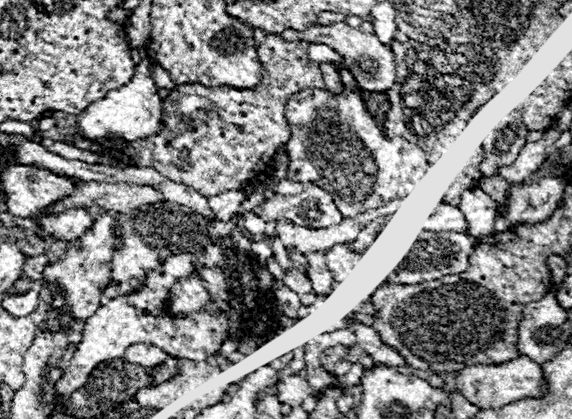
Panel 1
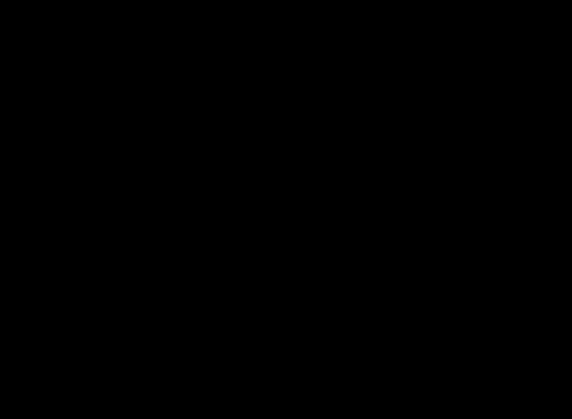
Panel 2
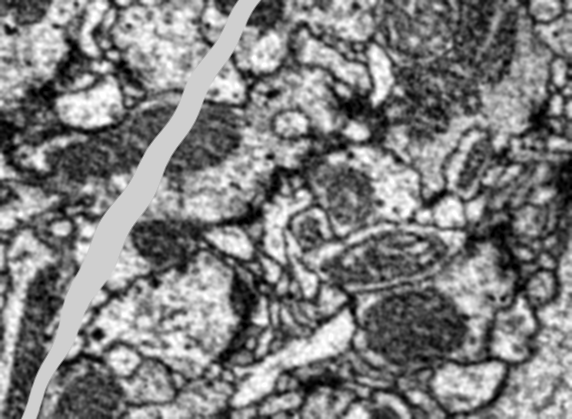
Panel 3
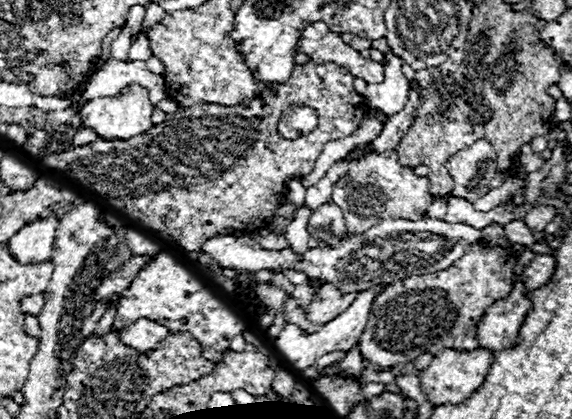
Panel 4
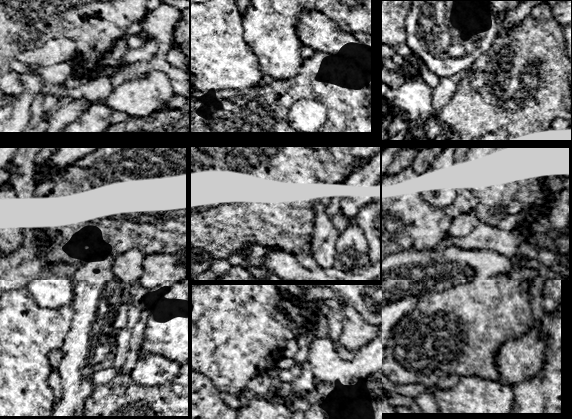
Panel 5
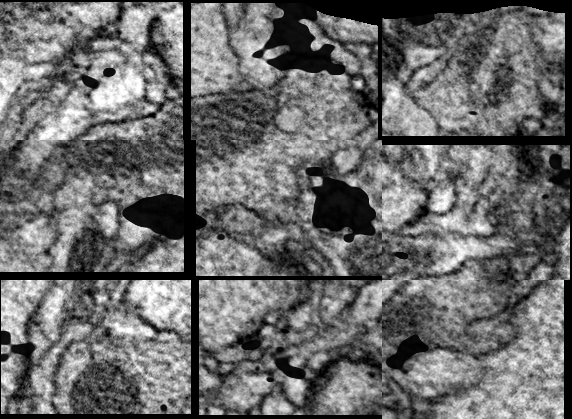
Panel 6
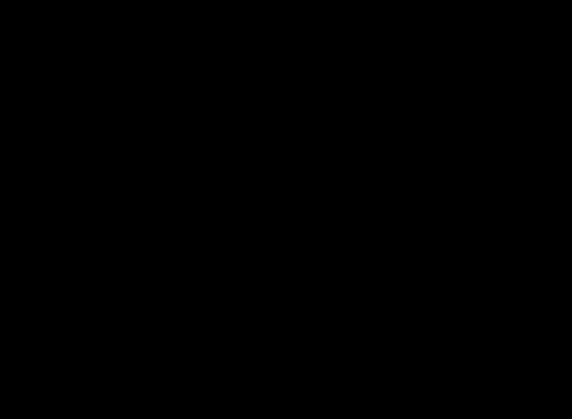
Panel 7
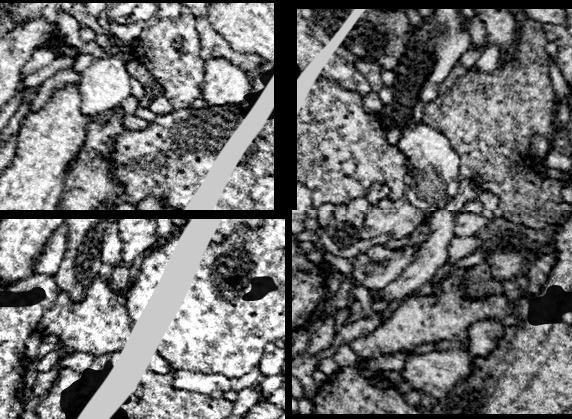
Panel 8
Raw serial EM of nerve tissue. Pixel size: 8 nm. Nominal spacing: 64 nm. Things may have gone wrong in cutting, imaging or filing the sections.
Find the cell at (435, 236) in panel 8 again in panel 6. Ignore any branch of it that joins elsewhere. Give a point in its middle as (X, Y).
(373, 300)

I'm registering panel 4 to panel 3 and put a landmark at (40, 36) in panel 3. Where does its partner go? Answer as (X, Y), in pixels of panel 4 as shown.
(80, 42)

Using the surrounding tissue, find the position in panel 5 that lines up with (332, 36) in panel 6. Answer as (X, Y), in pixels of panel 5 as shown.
(344, 30)

